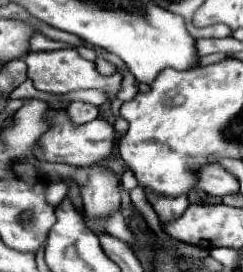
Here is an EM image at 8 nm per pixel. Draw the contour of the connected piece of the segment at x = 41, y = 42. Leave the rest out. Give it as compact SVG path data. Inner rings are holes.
M33 33L29 39L29 53L33 51L53 51L53 49L61 49L63 45L59 41L53 41L41 33Z

